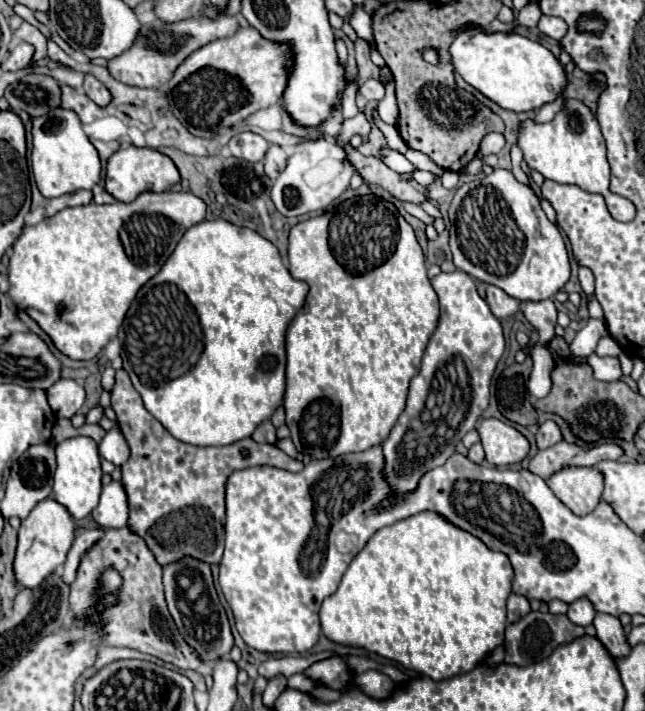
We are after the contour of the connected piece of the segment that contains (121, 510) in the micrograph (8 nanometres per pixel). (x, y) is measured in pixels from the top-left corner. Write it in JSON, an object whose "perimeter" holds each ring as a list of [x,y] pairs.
{"perimeter":[[[110,482],[102,488],[100,502],[92,510],[94,522],[104,530],[116,530],[126,526],[128,520],[128,502],[120,482]]]}

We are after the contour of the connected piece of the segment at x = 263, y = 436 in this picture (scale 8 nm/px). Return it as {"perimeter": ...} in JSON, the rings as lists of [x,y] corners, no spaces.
{"perimeter":[[[266,420],[264,424],[260,424],[260,426],[256,428],[256,432],[252,434],[252,440],[266,440],[266,442],[276,440],[276,428],[272,426],[272,422]]]}

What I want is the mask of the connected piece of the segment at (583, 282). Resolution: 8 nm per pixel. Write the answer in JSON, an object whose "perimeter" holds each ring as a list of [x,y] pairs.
{"perimeter":[[[580,268],[580,286],[582,286],[582,292],[586,296],[586,302],[590,302],[590,298],[594,296],[594,276],[588,268]]]}

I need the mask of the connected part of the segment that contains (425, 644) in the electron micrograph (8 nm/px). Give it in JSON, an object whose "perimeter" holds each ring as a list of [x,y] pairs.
{"perimeter":[[[420,512],[380,528],[358,552],[338,590],[322,602],[322,632],[336,644],[364,648],[432,680],[448,680],[474,670],[504,644],[506,598],[512,576],[508,556],[488,550],[482,540],[448,524],[442,516]]]}

